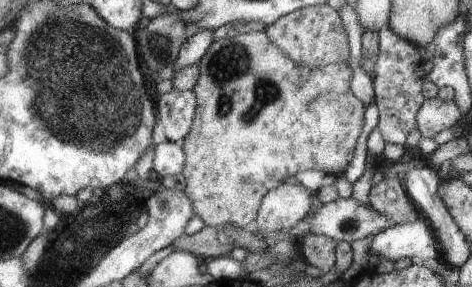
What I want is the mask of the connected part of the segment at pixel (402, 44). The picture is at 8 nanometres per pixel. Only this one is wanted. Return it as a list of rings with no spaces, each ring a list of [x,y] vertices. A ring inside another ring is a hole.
[[[390,25],[382,28],[379,36],[380,51],[374,62],[375,103],[380,113],[378,126],[382,128],[388,143],[404,146],[410,133],[419,129],[417,116],[428,100],[423,90],[427,77],[422,70],[424,55],[421,47],[400,37]]]

